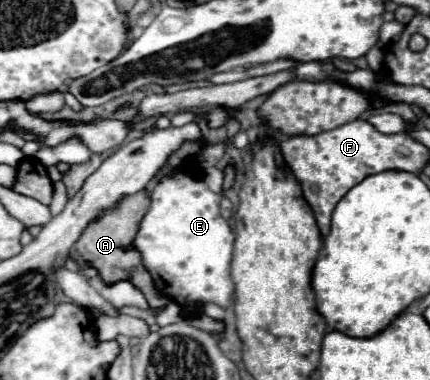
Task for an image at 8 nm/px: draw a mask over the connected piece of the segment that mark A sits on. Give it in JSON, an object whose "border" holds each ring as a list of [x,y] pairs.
{"border":[[[151,187],[139,191],[131,197],[125,197],[115,209],[111,209],[111,213],[105,213],[99,221],[95,221],[95,225],[89,225],[85,229],[83,237],[75,243],[75,249],[79,251],[79,255],[83,257],[83,261],[87,265],[97,269],[103,283],[113,285],[117,281],[131,281],[145,295],[145,299],[149,301],[149,307],[159,311],[169,303],[169,299],[163,297],[161,293],[157,293],[153,279],[141,261],[141,253],[133,247],[133,239],[139,231],[141,219],[145,217],[145,213],[149,209],[149,201],[151,201]]]}

